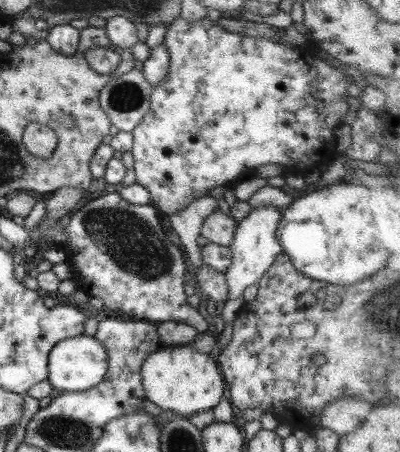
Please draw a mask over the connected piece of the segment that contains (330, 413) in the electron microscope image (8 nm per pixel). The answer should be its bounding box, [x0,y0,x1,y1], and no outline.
[319,397,375,436]

